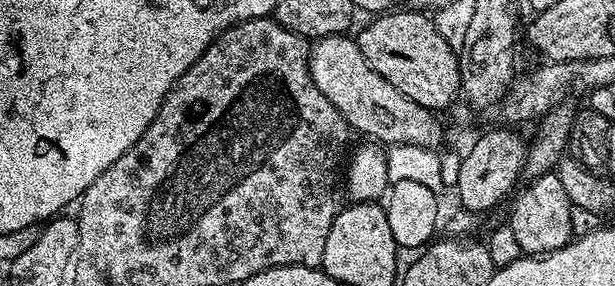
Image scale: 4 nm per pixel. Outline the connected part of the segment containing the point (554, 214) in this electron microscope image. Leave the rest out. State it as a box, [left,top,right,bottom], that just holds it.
[507,172,575,256]

